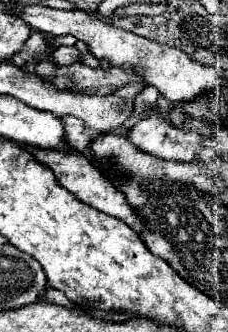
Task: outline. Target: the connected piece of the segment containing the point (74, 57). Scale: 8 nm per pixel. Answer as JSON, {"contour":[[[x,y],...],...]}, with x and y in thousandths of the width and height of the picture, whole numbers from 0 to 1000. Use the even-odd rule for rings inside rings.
{"contour":[[[329,136],[311,142],[259,142],[241,160],[232,160],[232,190],[241,196],[311,196],[311,190],[338,190],[355,184],[355,160]]]}

